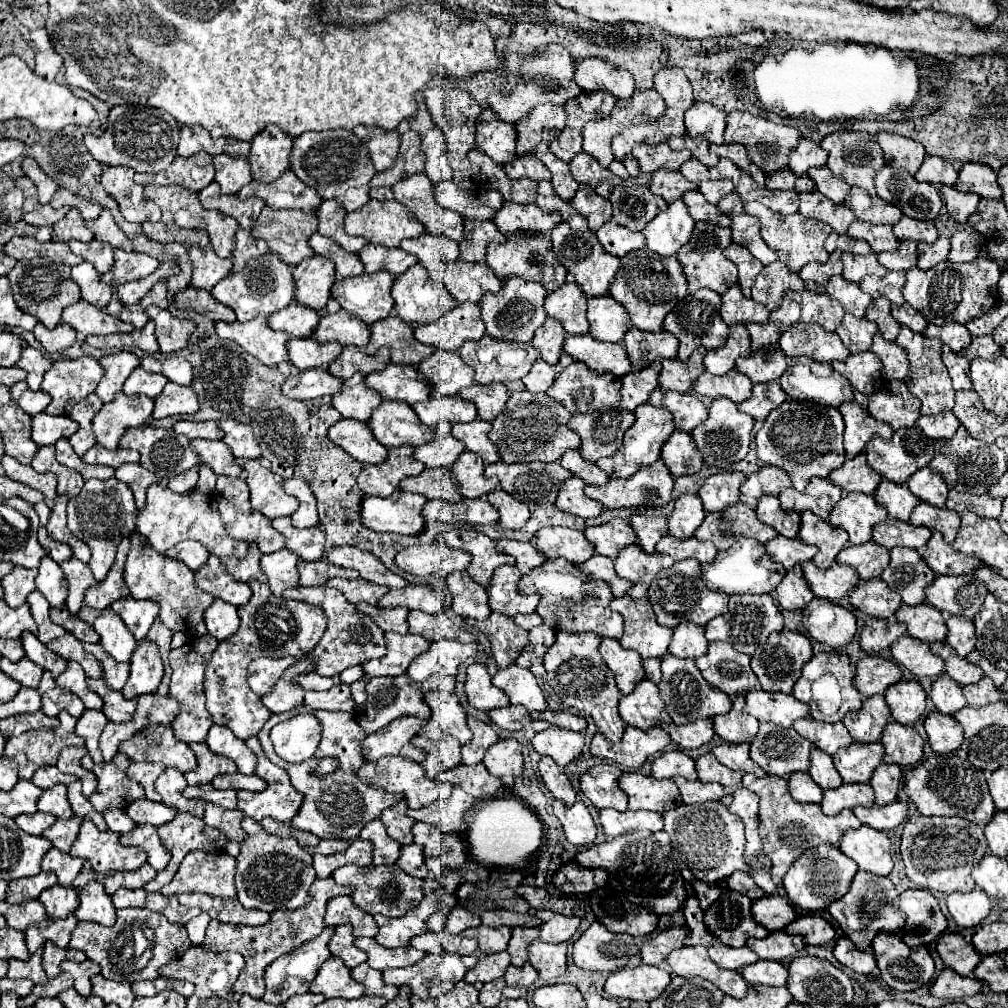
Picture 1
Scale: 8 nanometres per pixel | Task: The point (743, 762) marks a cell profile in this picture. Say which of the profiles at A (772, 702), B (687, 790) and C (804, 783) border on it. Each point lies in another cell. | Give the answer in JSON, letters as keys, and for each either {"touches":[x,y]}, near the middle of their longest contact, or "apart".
{"A":"apart","B":"apart","C":"apart"}

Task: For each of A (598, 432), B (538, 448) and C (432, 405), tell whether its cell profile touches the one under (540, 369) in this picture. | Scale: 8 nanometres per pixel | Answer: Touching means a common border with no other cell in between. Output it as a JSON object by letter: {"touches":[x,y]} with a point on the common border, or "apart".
{"A":{"touches":[558,375]},"B":{"touches":[535,393]},"C":"apart"}

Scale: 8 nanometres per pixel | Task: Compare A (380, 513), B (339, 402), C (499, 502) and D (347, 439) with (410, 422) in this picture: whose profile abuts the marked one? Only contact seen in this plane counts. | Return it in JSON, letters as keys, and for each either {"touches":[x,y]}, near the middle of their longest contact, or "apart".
{"A":"apart","B":{"touches":[374,409]},"C":"apart","D":{"touches":[375,437]}}

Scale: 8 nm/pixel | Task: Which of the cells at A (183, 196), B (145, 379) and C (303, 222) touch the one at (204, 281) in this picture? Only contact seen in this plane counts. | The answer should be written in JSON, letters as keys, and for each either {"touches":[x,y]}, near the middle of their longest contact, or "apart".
{"A":{"touches":[217,253]},"B":"apart","C":"apart"}

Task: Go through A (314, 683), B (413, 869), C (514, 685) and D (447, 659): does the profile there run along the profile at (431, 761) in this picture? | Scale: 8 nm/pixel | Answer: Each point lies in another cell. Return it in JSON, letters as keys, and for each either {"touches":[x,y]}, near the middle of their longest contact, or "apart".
{"A":"apart","B":"apart","C":"apart","D":"apart"}

